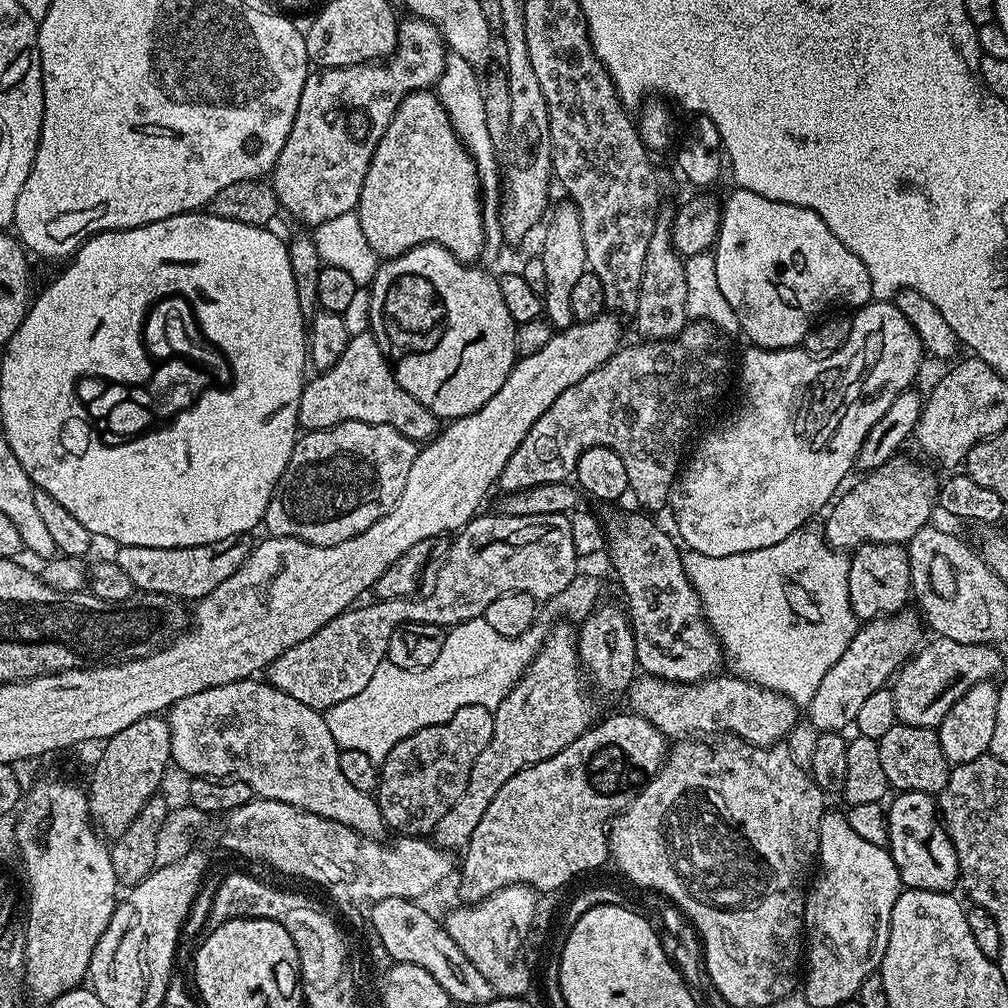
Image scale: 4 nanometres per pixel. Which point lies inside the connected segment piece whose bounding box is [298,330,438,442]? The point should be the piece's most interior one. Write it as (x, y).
(360, 387)

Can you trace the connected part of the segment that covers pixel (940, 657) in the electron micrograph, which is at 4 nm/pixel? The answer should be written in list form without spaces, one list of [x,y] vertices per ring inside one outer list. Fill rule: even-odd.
[[[932,638],[932,641],[930,640],[915,655],[901,664],[899,672],[896,673],[890,684],[890,691],[894,698],[896,719],[899,723],[906,726],[937,729],[943,722],[943,719],[946,718],[946,714],[950,713],[950,708],[971,687],[984,681],[991,681],[993,678],[996,678],[992,676],[996,676],[1000,672],[1000,656],[996,653],[997,649],[995,647],[986,644],[954,642],[950,638]]]

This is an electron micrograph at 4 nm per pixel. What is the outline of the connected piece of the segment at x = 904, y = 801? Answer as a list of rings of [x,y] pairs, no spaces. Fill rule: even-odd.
[[[897,791],[887,805],[888,851],[898,866],[900,882],[904,888],[952,892],[960,878],[958,854],[948,837],[948,829],[940,819],[938,804],[927,792]]]

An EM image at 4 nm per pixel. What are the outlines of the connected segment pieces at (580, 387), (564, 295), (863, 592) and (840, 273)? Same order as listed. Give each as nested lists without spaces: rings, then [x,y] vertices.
[[[692,322],[674,337],[621,347],[605,364],[598,366],[598,370],[574,382],[570,390],[562,390],[562,394],[554,398],[554,406],[550,406],[550,410],[530,426],[530,434],[526,434],[502,470],[498,481],[501,493],[524,492],[550,482],[565,482],[575,473],[578,458],[582,458],[586,450],[606,446],[614,450],[626,465],[628,492],[641,504],[637,505],[648,514],[657,514],[663,508],[665,511],[670,504],[672,485],[682,471],[688,431],[699,418],[700,411],[719,394],[720,383],[728,372],[728,348],[724,340],[725,337],[712,324]]]
[[[563,203],[557,208],[555,205],[551,209],[546,220],[548,229],[544,232],[544,245],[538,249],[542,270],[546,274],[546,290],[542,293],[544,316],[556,330],[568,328],[574,323],[574,310],[570,307],[570,294],[574,291],[578,278],[582,278],[582,274],[589,271],[586,242],[582,238],[582,218],[578,214],[575,204]]]
[[[866,544],[851,553],[848,561],[848,585],[850,586],[850,606],[857,621],[877,620],[880,616],[892,616],[909,603],[912,583],[910,582],[910,564],[908,549],[903,544]]]
[[[733,187],[731,191],[722,200],[720,233],[714,245],[718,286],[726,302],[736,305],[743,335],[748,335],[755,347],[795,348],[803,345],[805,334],[821,313],[828,310],[823,308],[831,304],[849,304],[849,309],[855,310],[873,299],[870,274],[866,274],[862,258],[846,250],[846,246],[842,246],[842,242],[830,234],[830,226],[826,226],[826,222],[822,222],[814,210],[774,202],[745,188]]]

